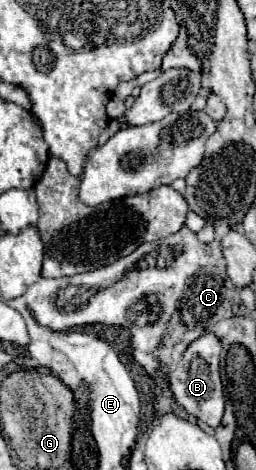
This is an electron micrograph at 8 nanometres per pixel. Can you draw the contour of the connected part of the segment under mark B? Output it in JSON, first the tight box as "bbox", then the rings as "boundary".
{"bbox":[168,333,224,429],"boundary":[[[204,333],[188,345],[188,349],[182,353],[182,359],[176,365],[176,371],[168,375],[170,391],[174,393],[176,403],[182,409],[186,409],[188,415],[196,417],[198,421],[208,423],[214,429],[220,425],[224,415],[224,390],[220,373],[218,373],[220,351],[222,351],[222,345],[218,337],[212,333]]]}

